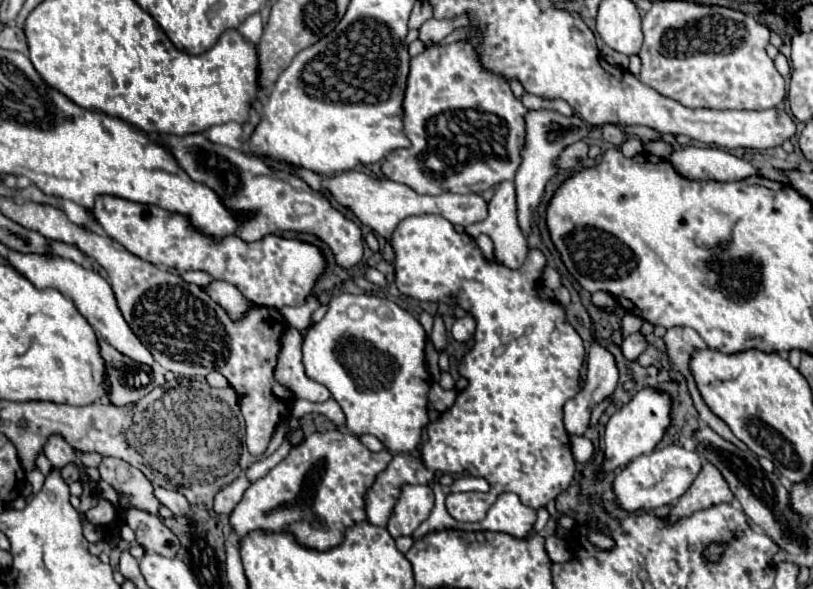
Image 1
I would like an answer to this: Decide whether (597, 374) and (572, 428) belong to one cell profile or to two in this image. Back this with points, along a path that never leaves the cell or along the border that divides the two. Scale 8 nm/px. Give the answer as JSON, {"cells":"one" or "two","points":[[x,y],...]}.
{"cells":"one","points":[[585,401]]}

